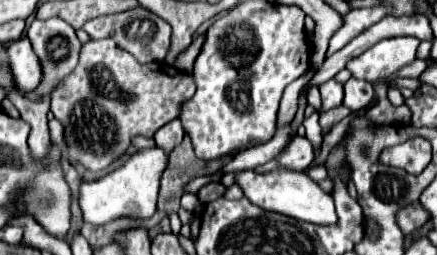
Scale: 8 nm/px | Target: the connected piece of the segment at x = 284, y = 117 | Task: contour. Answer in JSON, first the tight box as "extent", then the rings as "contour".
{"extent":[279,68,313,128],"contour":[[[310,68],[301,78],[297,78],[295,82],[291,82],[291,84],[285,88],[283,98],[281,98],[281,108],[279,108],[279,128],[283,128],[285,124],[289,124],[289,122],[295,118],[297,102],[299,102],[299,92],[301,92],[301,88],[308,83],[313,75],[313,69]]]}

